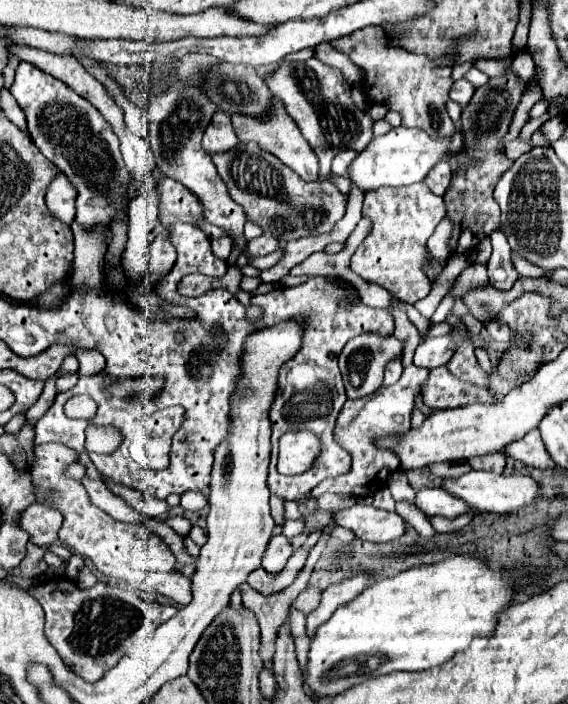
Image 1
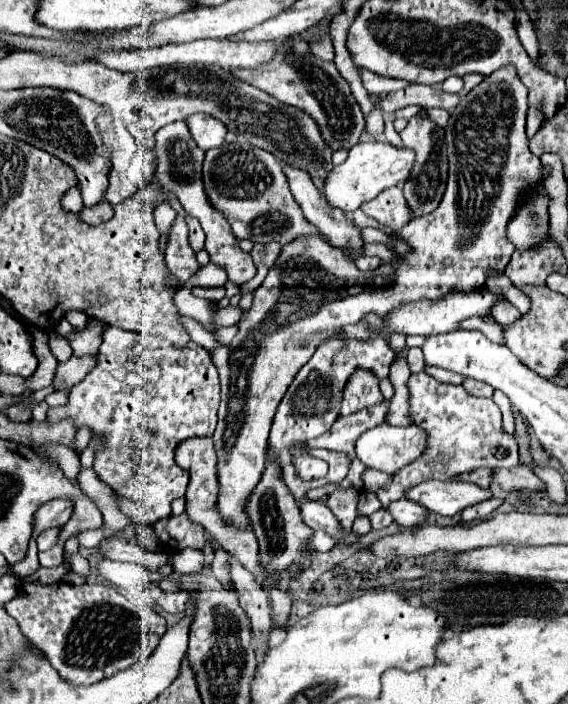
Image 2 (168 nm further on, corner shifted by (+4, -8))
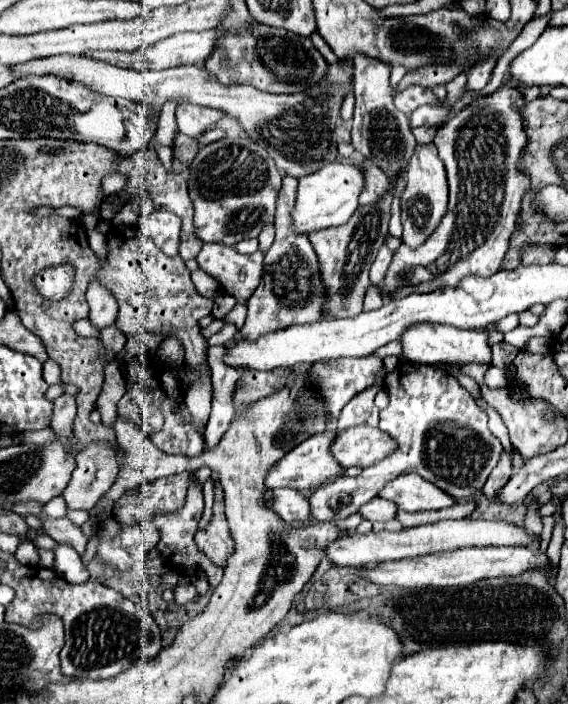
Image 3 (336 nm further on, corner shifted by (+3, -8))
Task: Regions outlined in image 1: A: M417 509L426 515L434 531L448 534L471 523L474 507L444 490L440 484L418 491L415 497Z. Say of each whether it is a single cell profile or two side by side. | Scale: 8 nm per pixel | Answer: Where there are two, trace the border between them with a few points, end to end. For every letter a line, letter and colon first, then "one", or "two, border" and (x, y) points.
A: two, border (426, 515), (435, 514), (448, 518), (458, 515), (471, 515)

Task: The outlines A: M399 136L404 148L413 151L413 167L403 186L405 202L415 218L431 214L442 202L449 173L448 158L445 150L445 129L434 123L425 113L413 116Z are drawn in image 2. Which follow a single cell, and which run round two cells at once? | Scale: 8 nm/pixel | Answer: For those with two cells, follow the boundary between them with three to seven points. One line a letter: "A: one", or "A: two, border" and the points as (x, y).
A: one

